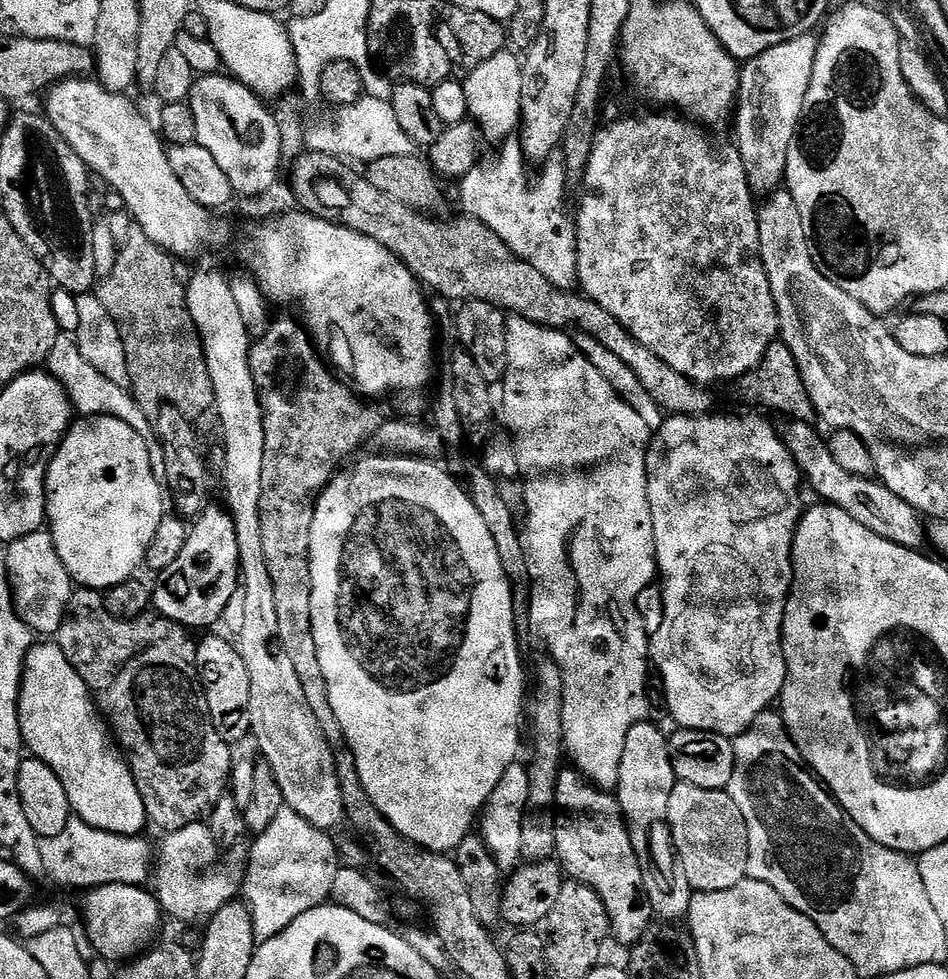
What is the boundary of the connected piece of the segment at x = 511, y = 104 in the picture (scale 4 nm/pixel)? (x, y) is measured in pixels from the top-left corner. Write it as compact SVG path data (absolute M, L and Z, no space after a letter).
M502 50L494 54L494 58L483 60L475 65L463 81L470 106L470 116L482 126L485 137L489 141L503 141L513 135L515 128L522 120L520 104L524 100L524 60L516 57L511 50Z

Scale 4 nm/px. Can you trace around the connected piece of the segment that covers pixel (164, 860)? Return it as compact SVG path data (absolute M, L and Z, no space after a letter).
M207 823L191 824L185 828L179 828L176 832L169 832L163 837L164 845L158 848L158 863L154 868L154 895L160 902L161 909L168 912L176 920L200 920L212 917L222 906L235 901L238 896L238 876L227 872L220 865L220 853L222 848L216 843Z

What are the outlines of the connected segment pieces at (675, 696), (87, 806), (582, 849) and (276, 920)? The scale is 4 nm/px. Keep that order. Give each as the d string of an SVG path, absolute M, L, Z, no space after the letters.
M705 414L703 416L677 416L673 415L665 422L665 430L655 433L654 439L650 445L648 453L648 476L698 476L698 490L688 490L682 486L690 486L688 482L654 482L648 480L648 497L650 498L650 514L654 518L654 542L656 543L656 566L659 575L664 576L664 617L660 620L660 625L654 628L650 636L650 660L656 668L660 671L660 676L664 679L664 696L668 699L668 712L677 720L677 725L683 726L685 729L692 729L694 731L708 731L713 732L717 738L735 738L741 736L754 721L757 720L763 712L769 711L779 701L780 692L784 689L786 682L786 674L788 667L786 666L786 658L784 657L784 642L782 633L784 630L784 607L788 604L788 593L792 590L792 543L796 537L796 528L800 524L802 515L802 507L800 508L800 484L802 486L801 471L796 465L795 458L784 442L784 437L779 431L772 429L772 424L768 420L763 420L760 416L716 416L717 414Z
M55 642L33 643L25 658L21 678L20 724L27 751L58 776L69 796L71 811L79 819L85 820L90 826L101 828L103 832L113 832L119 836L138 836L145 831L144 827L149 827L148 811L134 782L134 774L125 753L118 747L109 725L96 707L86 682L78 670L70 666L66 654L62 654L59 644Z
M566 766L556 780L554 804L558 806L554 850L561 869L571 879L595 890L608 912L613 937L616 935L624 944L639 945L654 922L654 913L642 897L643 874L618 798L589 784L575 767Z
M284 806L266 830L252 841L248 873L242 876L242 896L259 941L277 936L306 910L314 910L331 897L335 874L342 867L329 833L314 827L293 808Z

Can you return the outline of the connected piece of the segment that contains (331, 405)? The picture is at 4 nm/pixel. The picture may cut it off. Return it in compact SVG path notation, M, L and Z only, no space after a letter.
M284 316L281 320L276 318L271 321L265 334L251 345L249 356L257 390L260 392L261 412L265 422L260 508L262 547L266 567L274 584L274 601L278 616L284 616L284 620L312 620L310 526L315 506L333 476L337 475L338 469L345 463L343 460L351 452L358 451L360 444L366 443L367 440L369 443L370 438L375 437L376 431L386 419L386 413L376 405L379 403L369 402L357 395L329 367L325 357L320 357L316 351L317 345L303 323L299 319L291 320L290 317Z

